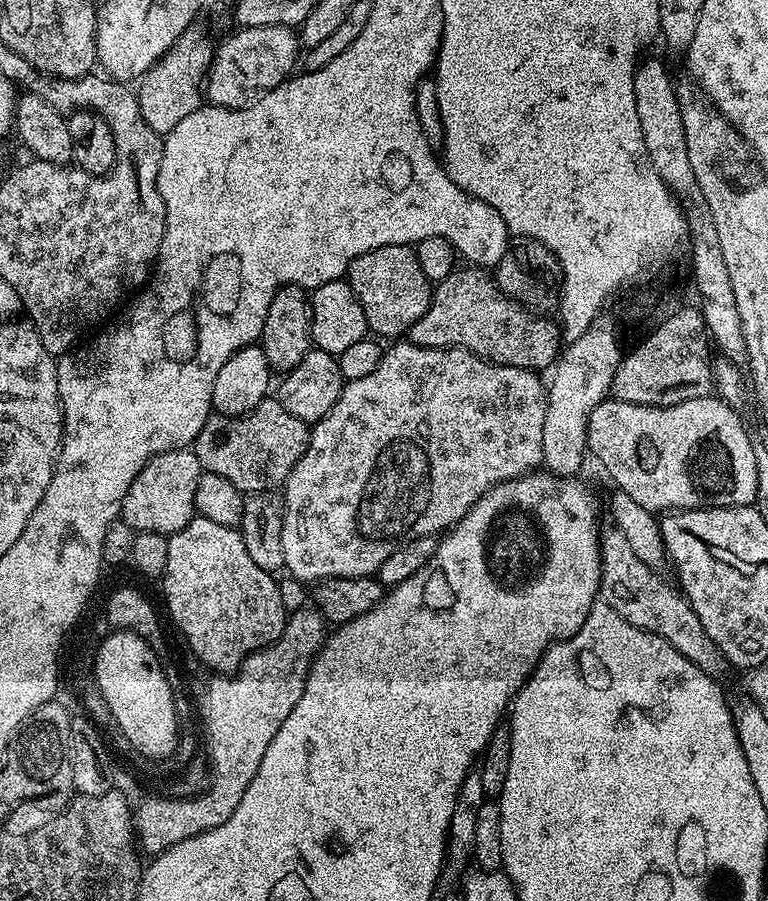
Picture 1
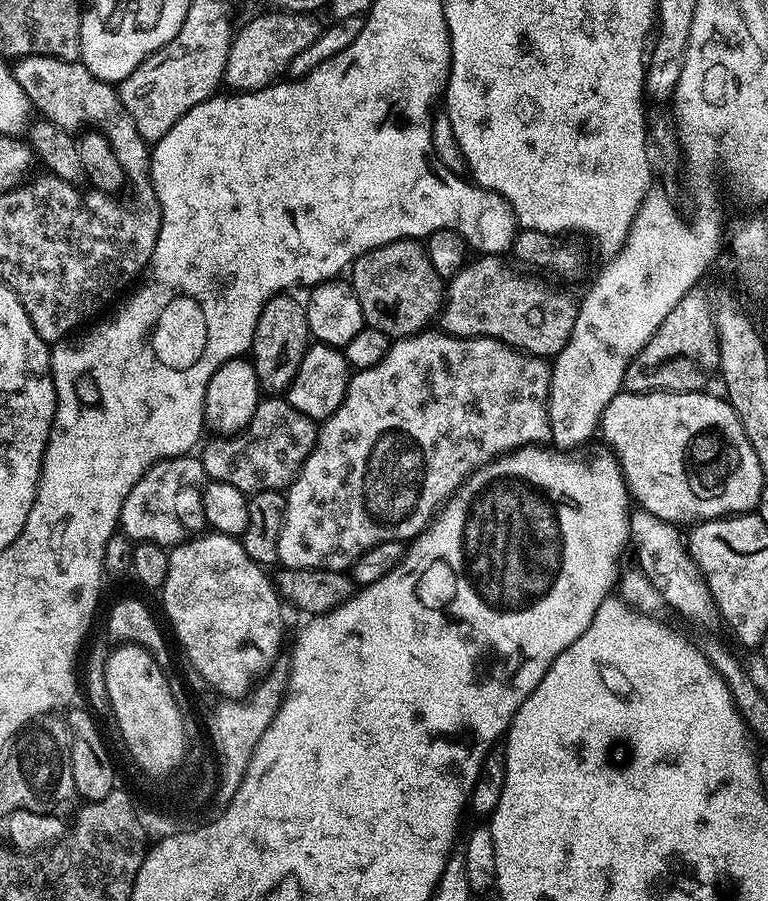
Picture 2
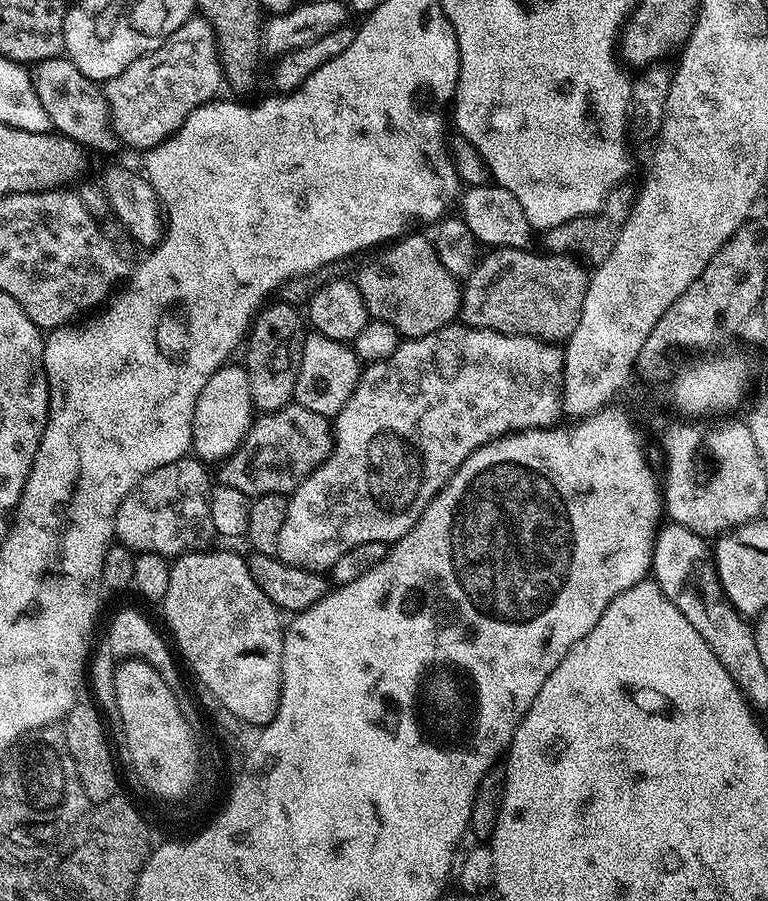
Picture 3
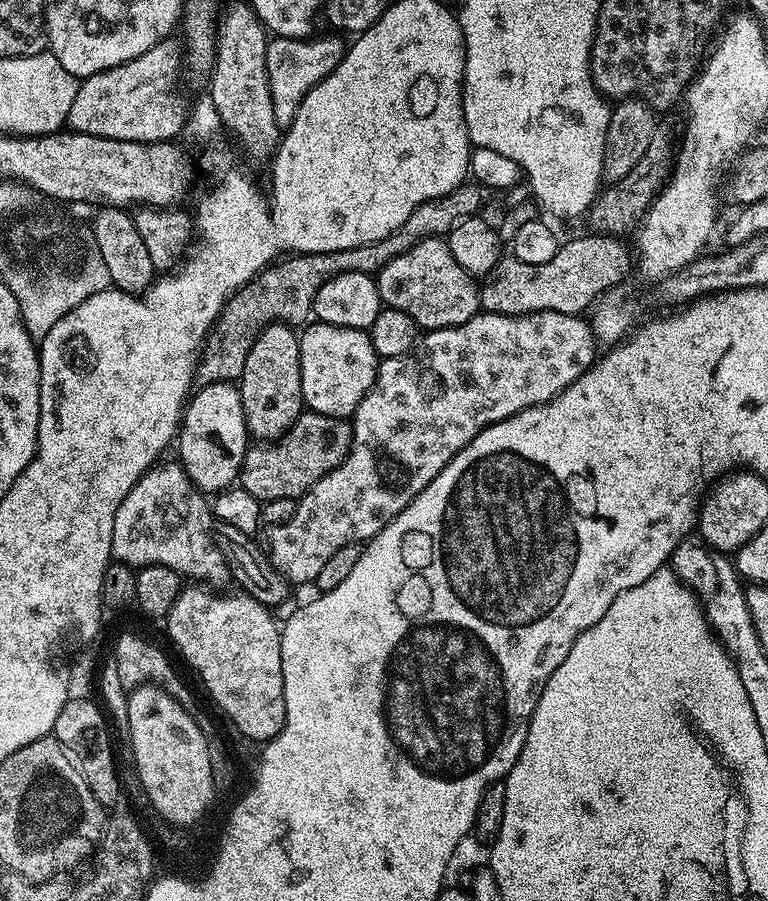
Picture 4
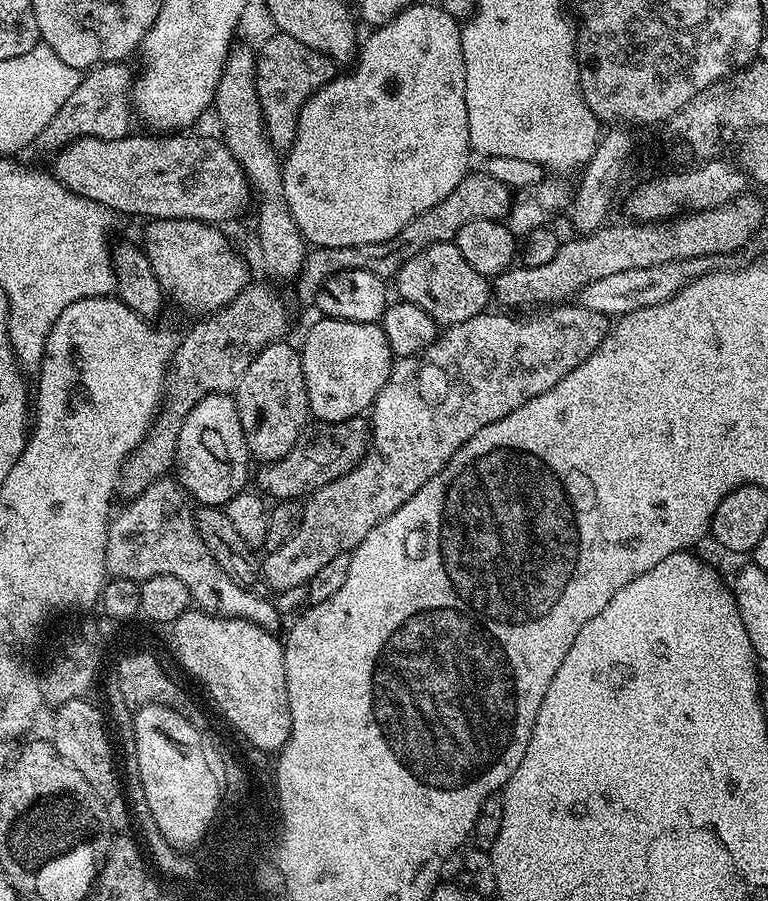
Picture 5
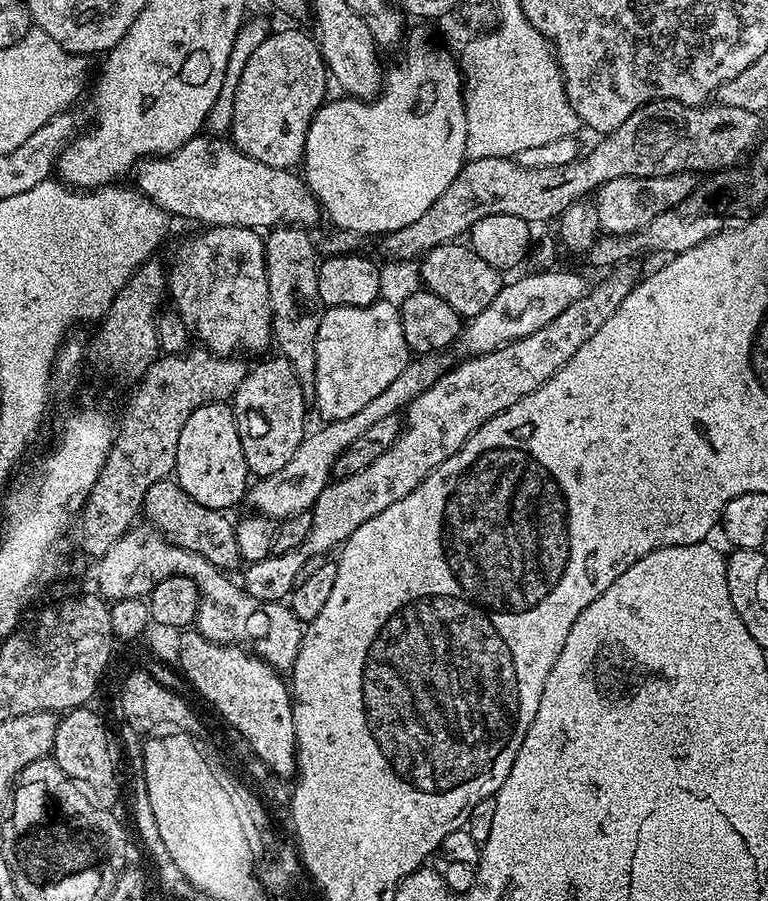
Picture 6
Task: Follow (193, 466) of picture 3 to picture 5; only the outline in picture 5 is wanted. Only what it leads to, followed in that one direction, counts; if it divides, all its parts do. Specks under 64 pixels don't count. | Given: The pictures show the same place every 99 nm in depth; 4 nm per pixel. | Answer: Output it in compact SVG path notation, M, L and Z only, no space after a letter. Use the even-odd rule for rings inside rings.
M175 479L155 480L153 484L146 486L146 490L142 490L142 494L131 497L125 504L128 505L111 517L108 526L106 566L109 577L143 582L158 574L170 574L174 578L179 578L186 586L186 590L190 590L192 604L199 611L209 612L211 616L233 616L239 620L249 620L269 630L276 630L282 623L282 617L271 599L263 600L262 597L255 596L251 587L234 579L229 572L222 570L222 566L218 566L218 562L214 562L214 554L206 550L206 542L202 542L202 538L196 532L193 505Z

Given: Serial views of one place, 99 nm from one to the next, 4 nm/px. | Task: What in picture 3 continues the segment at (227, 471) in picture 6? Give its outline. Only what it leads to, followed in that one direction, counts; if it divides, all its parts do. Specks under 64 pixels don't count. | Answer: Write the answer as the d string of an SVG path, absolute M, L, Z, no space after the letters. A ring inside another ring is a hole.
M225 363L214 374L210 374L210 382L202 386L194 406L191 451L195 459L201 462L223 462L232 456L234 450L238 450L242 438L246 438L248 427L254 419L248 375L239 363L232 363Z

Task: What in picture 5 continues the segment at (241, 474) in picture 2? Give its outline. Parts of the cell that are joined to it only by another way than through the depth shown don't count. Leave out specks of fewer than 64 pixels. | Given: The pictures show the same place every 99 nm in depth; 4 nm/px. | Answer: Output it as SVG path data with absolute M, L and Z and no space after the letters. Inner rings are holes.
M355 416L333 424L309 423L288 454L280 460L265 463L261 467L264 469L257 476L255 473L254 480L260 483L259 491L273 501L307 497L354 470L354 466L358 466L366 454L369 439L370 424L364 416Z

